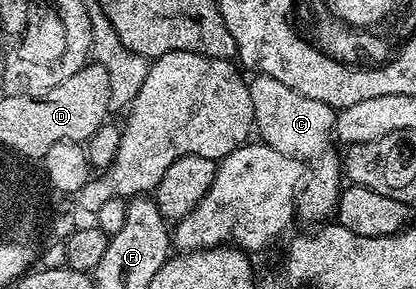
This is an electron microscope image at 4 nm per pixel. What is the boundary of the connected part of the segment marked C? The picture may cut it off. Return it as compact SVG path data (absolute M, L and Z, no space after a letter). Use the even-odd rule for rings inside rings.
M255 75L250 78L249 84L255 129L263 136L260 137L262 144L273 147L300 163L305 163L310 176L311 173L315 176L315 181L308 180L299 190L298 220L326 222L339 205L341 192L341 157L331 150L336 110L325 103L317 103L317 99L309 99L309 95L301 95L301 91L293 91L293 87L285 87L285 83L277 83L277 79L272 77Z

